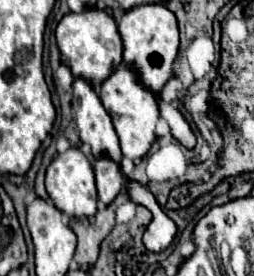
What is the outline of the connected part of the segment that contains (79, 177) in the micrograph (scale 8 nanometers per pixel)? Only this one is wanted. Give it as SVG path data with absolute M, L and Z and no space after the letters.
M70 147L62 155L58 155L46 169L46 191L52 199L52 203L66 213L68 217L76 219L90 219L96 213L98 205L98 191L96 191L96 179L94 179L94 167L90 165L88 157L78 149Z

